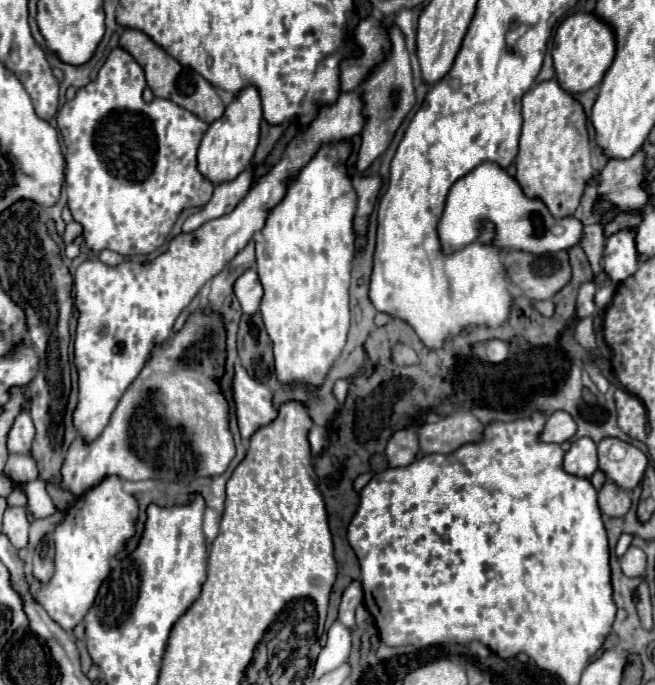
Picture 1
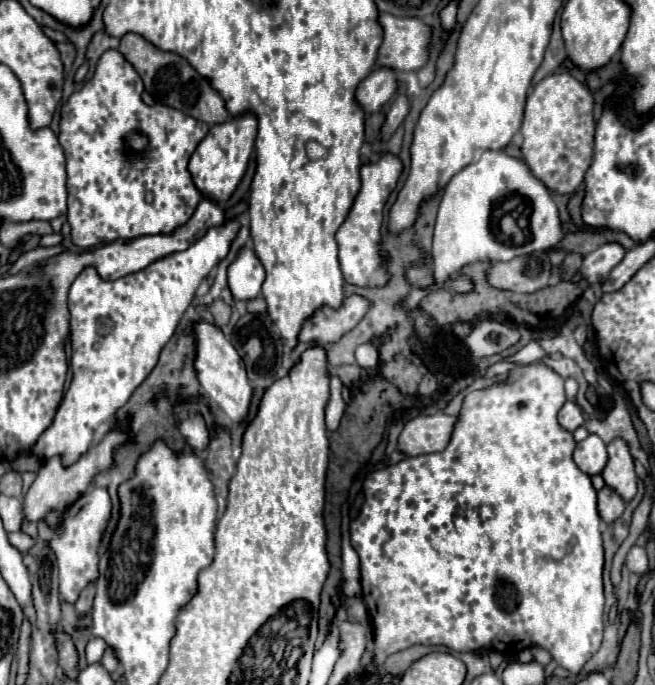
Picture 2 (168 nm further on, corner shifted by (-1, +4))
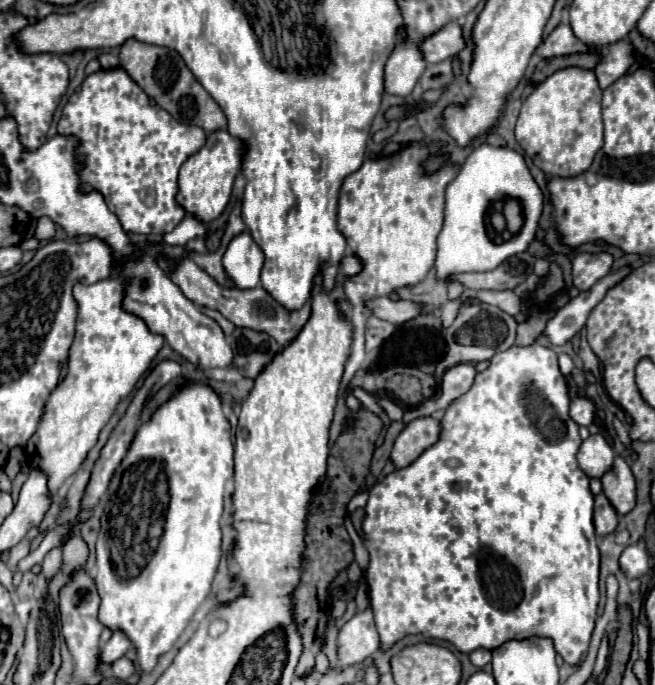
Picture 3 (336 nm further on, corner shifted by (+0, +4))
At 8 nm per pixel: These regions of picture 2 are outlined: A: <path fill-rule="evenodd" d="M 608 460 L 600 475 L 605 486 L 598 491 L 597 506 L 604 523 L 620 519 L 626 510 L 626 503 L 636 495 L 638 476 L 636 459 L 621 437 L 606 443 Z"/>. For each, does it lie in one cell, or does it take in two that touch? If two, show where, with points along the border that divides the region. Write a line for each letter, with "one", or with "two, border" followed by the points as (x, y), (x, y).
A: two, border (605, 485), (608, 485), (625, 503)

